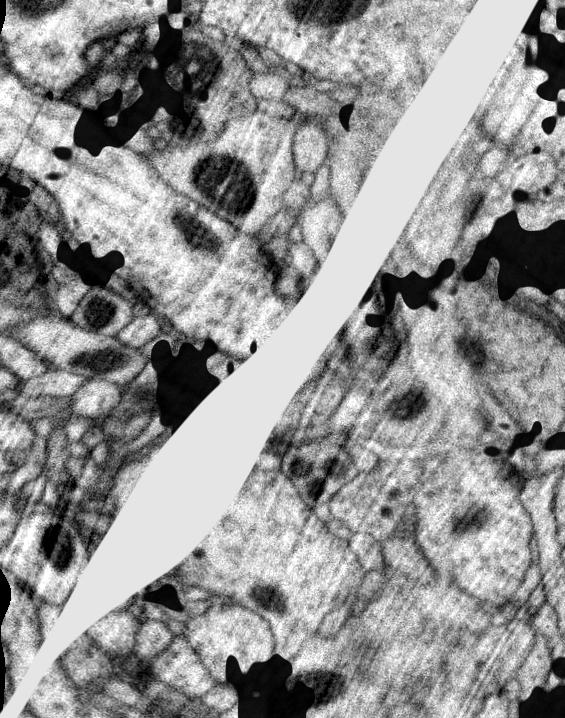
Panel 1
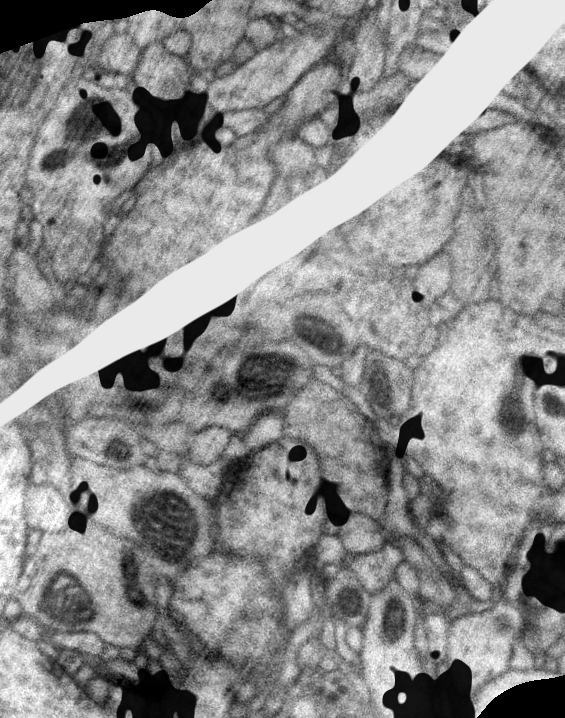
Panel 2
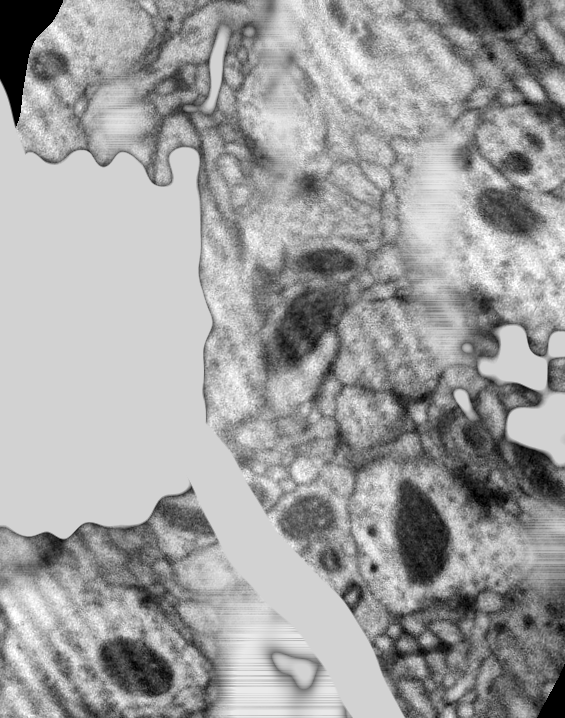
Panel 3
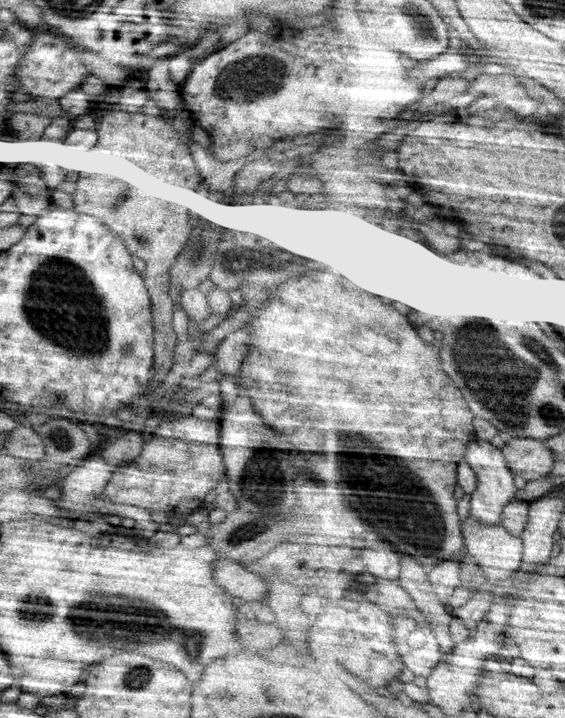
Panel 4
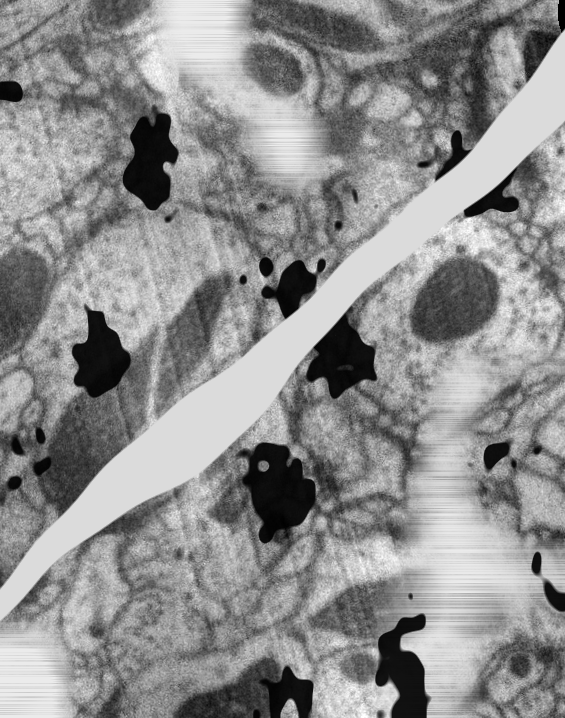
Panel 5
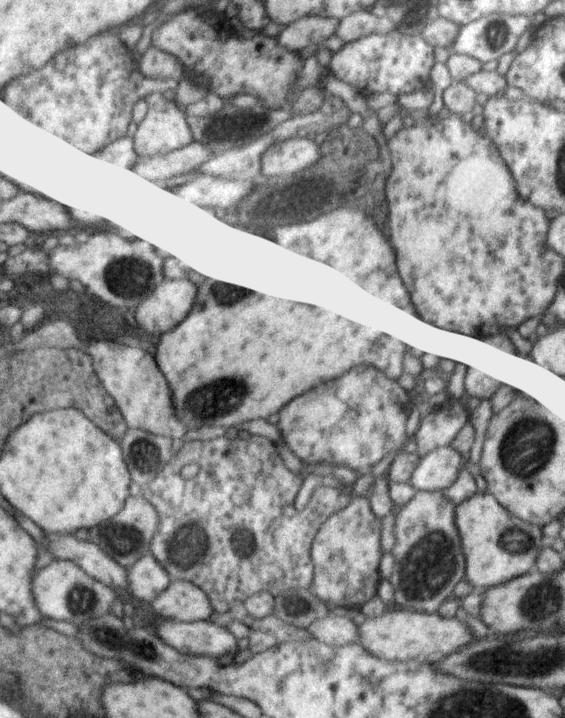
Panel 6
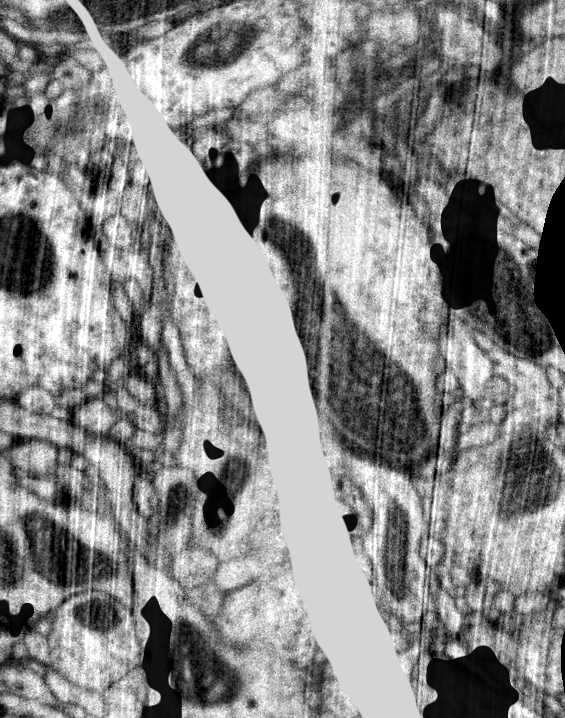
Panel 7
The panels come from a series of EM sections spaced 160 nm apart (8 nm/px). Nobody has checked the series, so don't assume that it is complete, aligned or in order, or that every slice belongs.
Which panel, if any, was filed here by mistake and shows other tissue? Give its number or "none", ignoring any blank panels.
6

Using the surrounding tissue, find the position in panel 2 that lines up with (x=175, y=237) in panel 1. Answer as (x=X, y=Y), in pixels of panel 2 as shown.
(x=242, y=575)

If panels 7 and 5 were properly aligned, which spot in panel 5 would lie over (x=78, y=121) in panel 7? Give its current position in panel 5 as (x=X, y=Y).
(x=385, y=145)

